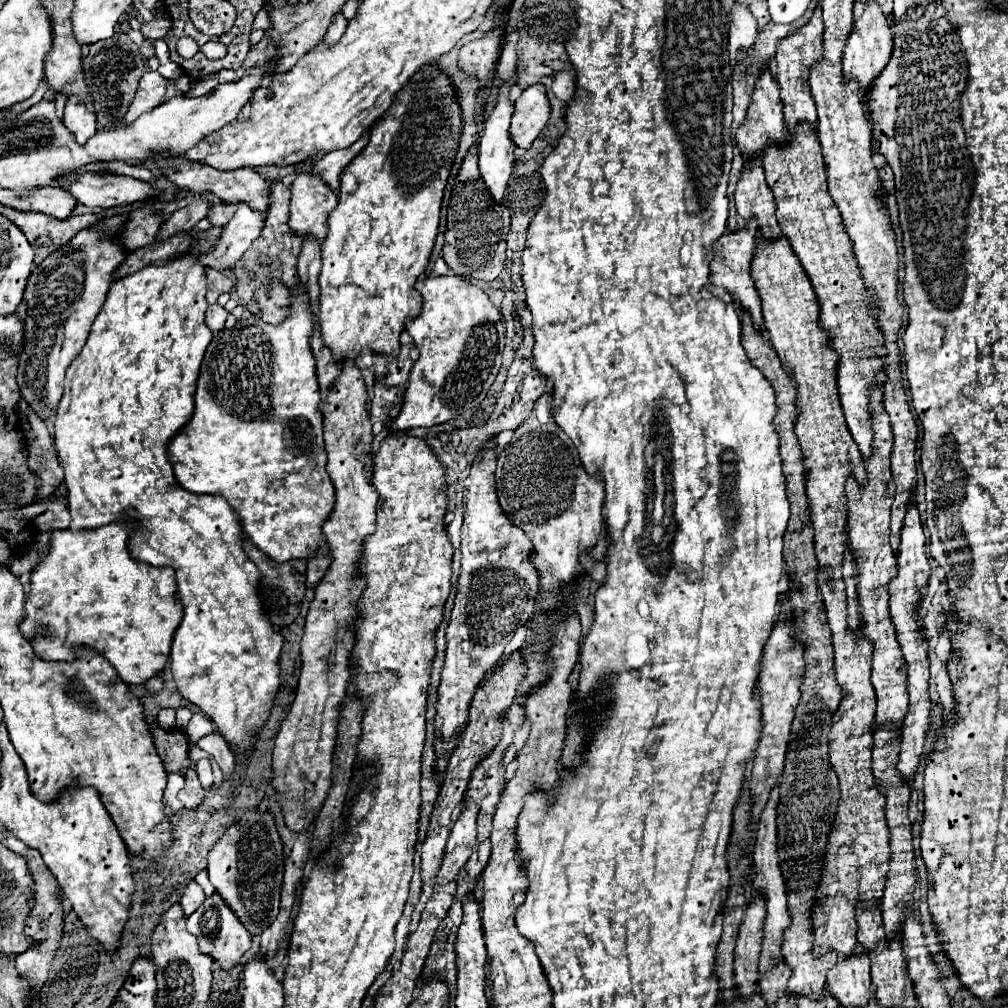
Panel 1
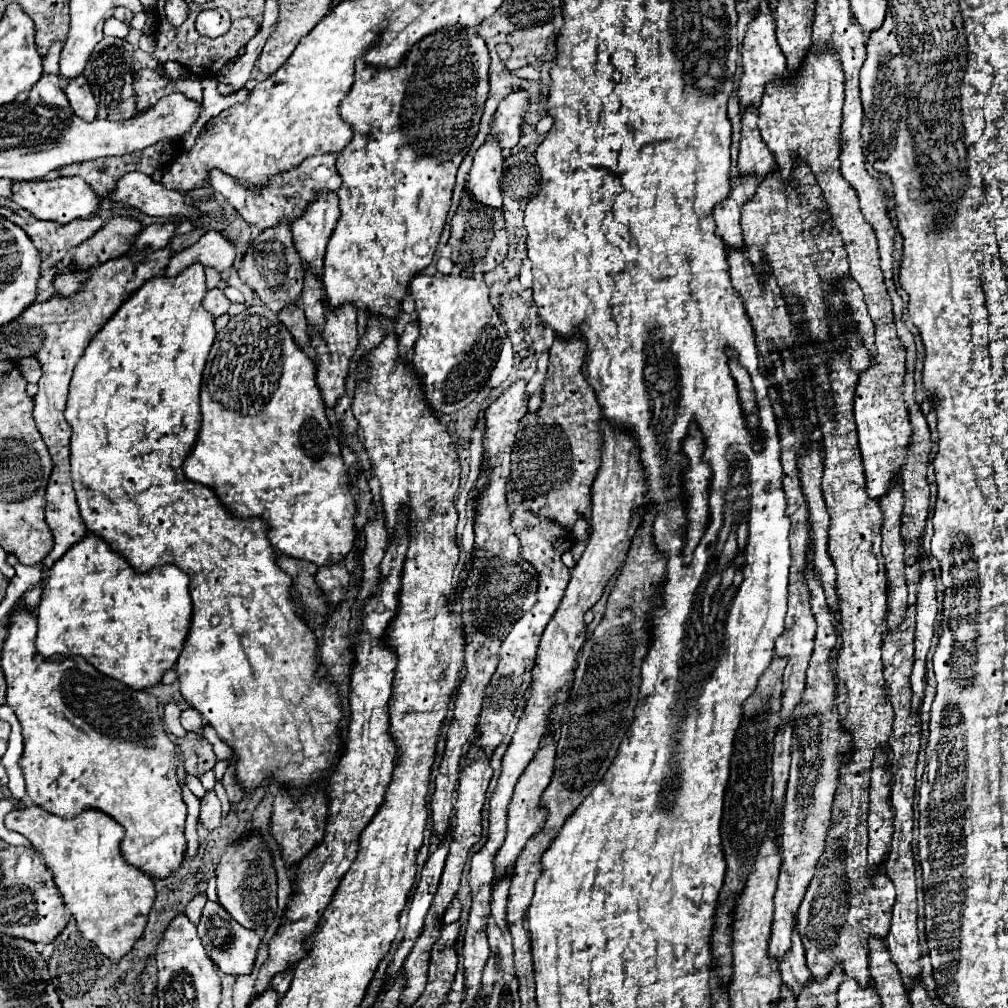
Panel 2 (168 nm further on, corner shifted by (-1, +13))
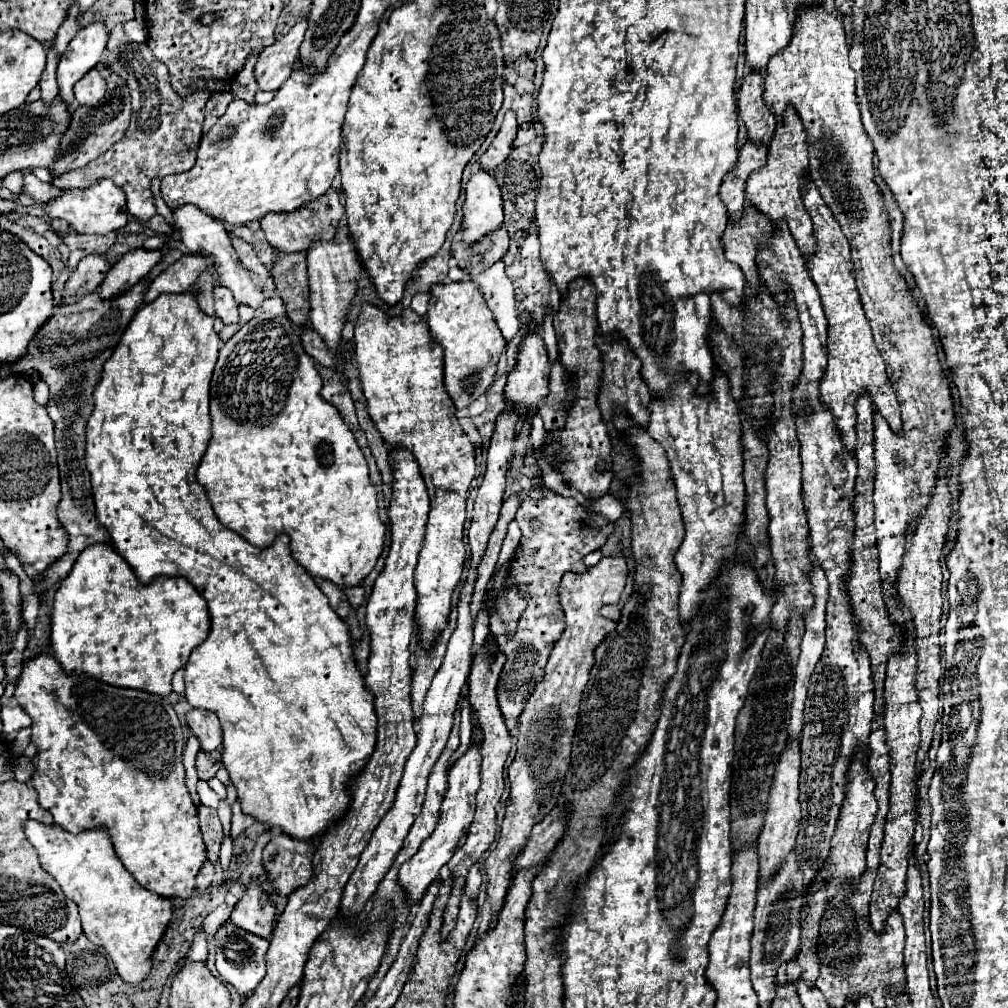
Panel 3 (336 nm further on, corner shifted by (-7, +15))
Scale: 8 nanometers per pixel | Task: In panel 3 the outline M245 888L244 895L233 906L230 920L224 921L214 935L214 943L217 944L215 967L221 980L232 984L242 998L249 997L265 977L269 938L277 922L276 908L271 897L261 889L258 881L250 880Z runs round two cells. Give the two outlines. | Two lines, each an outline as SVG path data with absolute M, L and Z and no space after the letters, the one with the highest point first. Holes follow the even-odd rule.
M250 880L245 888L244 895L233 906L230 920L254 936L271 938L277 922L276 908L271 897L261 889L256 880Z
M229 920L218 927L214 935L214 943L217 944L215 967L221 980L232 984L242 998L249 997L265 977L267 971L265 958L269 948L269 938L254 936L253 933L243 931Z

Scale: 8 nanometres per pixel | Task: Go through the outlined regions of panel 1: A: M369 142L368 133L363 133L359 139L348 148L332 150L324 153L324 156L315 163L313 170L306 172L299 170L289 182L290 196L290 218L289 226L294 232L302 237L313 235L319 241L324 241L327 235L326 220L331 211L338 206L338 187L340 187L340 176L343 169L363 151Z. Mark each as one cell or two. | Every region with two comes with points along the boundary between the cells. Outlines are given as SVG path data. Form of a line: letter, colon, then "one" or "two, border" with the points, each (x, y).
A: two, border (312, 171), (317, 173), (336, 192)

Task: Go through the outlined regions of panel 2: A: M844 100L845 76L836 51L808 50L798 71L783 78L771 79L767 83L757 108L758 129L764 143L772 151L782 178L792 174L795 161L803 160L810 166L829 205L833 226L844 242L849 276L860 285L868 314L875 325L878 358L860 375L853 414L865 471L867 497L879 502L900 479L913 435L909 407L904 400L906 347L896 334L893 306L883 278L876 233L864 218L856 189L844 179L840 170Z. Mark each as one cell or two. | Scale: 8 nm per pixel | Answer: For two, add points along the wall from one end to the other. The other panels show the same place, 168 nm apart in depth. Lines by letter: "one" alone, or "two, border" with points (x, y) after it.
A: one

